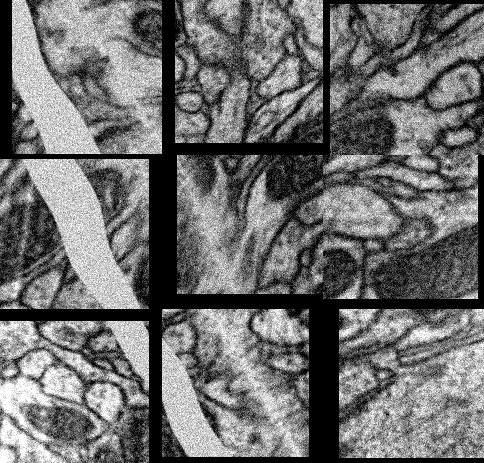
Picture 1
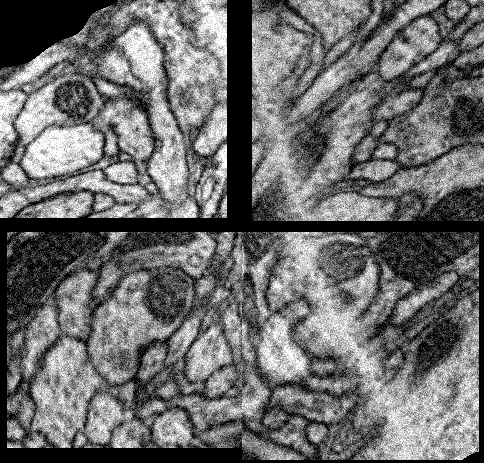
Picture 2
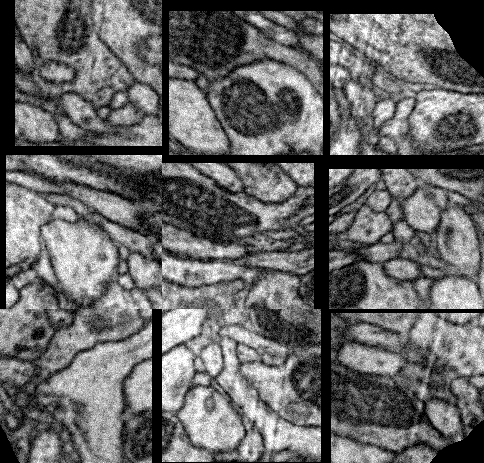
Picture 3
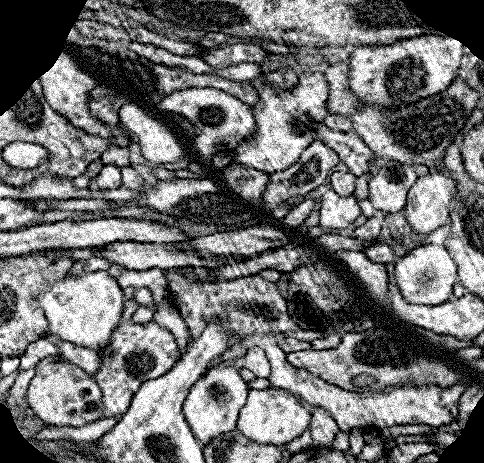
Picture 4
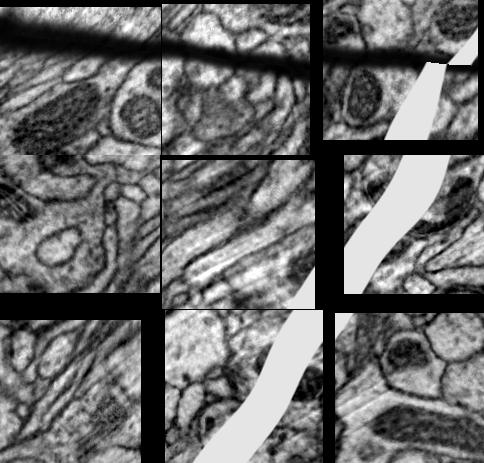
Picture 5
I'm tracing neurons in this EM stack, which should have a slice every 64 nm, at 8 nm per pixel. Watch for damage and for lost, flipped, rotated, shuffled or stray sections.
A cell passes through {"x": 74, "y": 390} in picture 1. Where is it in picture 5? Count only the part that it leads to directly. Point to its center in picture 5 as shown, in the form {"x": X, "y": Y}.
{"x": 387, "y": 21}

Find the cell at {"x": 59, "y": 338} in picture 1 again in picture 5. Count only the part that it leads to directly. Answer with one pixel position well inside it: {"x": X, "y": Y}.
{"x": 387, "y": 86}

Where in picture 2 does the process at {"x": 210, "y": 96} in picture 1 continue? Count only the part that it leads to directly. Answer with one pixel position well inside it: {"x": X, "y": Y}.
{"x": 129, "y": 122}

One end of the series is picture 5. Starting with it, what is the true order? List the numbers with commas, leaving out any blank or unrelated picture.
5, 4, 3, 2, 1

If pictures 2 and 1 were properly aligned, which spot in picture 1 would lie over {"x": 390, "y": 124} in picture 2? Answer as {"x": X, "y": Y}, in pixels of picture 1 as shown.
{"x": 444, "y": 152}

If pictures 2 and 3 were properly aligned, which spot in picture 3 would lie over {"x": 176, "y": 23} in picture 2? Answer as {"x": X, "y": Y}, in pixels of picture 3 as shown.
{"x": 53, "y": 352}

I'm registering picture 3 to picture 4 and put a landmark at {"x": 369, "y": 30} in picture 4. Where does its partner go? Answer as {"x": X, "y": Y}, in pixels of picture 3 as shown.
{"x": 450, "y": 78}

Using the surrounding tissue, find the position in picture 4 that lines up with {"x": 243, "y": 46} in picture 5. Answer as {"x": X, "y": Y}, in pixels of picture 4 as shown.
{"x": 333, "y": 121}

